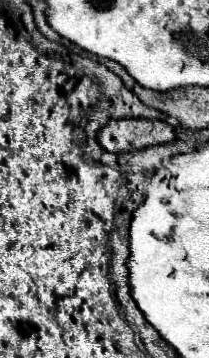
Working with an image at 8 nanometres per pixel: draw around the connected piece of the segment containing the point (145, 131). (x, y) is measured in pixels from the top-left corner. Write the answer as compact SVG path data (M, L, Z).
M110 118L98 130L98 142L108 152L136 150L176 138L174 126L164 120L148 118Z

